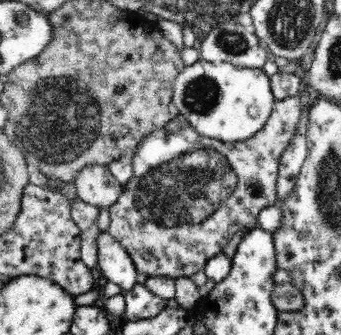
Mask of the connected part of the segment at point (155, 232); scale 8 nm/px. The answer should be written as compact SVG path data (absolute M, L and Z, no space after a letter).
M298 95L276 100L268 122L244 142L220 142L200 136L180 115L145 136L132 158L134 176L122 185L123 194L118 203L109 208L107 229L130 255L137 274L150 278L164 276L170 280L190 277L204 270L207 260L223 252L236 230L246 225L250 225L250 229L256 227L259 212L275 205L279 198L276 188L279 158L293 137L300 115Z

